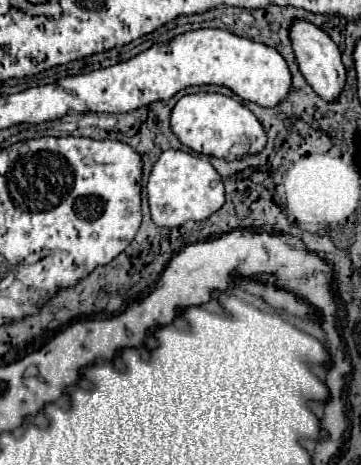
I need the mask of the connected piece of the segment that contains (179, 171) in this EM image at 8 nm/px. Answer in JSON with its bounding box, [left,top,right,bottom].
[147,149,225,227]

